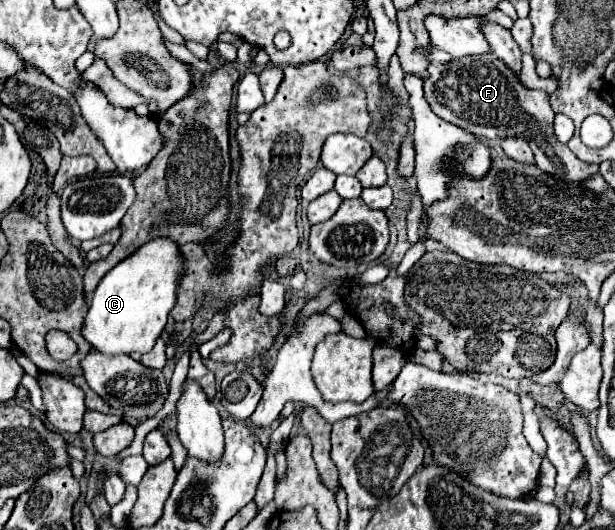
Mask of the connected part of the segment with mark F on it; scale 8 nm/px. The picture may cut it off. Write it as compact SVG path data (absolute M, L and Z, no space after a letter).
M494 52L480 54L480 56L464 56L464 62L452 60L446 64L428 64L426 68L428 78L424 80L424 96L436 116L442 120L456 124L474 136L480 136L484 140L498 140L498 138L524 138L530 148L534 150L536 164L540 170L548 176L554 176L560 182L566 184L582 184L590 180L594 174L598 174L598 164L588 164L582 160L576 160L576 156L570 152L570 148L562 142L558 142L554 134L554 112L550 108L548 96L542 90L532 90L522 84L518 74L508 68Z

